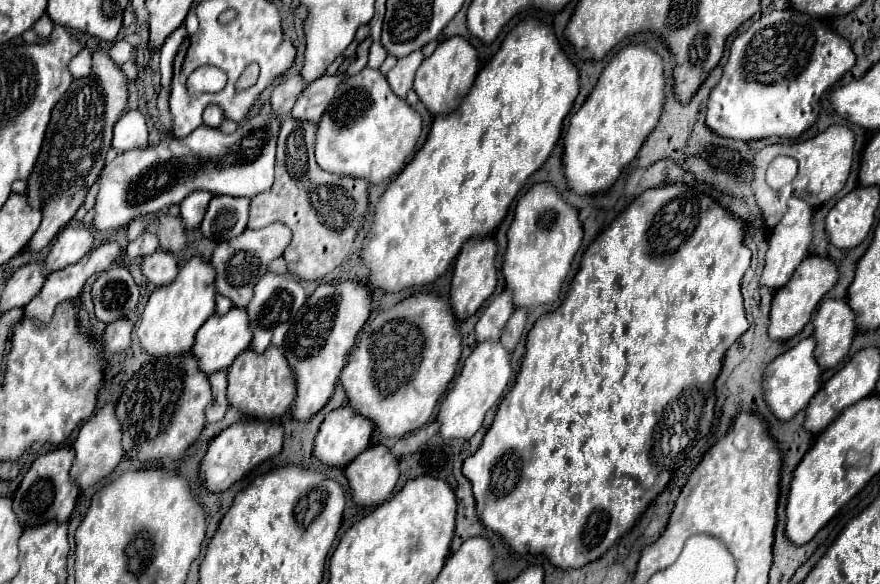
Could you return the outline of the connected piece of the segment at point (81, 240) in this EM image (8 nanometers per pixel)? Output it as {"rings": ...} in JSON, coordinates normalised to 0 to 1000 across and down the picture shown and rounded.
{"rings":[[[97,387],[72,390],[51,445],[51,452],[53,452],[51,466],[58,469],[67,459],[85,452],[90,442],[94,442],[106,425],[106,414],[108,414],[108,401],[106,401],[106,394],[101,394]]]}

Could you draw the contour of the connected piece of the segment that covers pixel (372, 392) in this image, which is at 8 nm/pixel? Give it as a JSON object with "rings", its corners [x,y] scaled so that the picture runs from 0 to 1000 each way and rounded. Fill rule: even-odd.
{"rings":[[[474,500],[456,514],[447,527],[431,534],[426,548],[415,555],[413,572],[408,572],[406,596],[401,596],[401,603],[397,606],[397,620],[388,637],[388,658],[394,671],[399,699],[422,716],[435,740],[435,747],[456,750],[465,740],[476,736],[490,716],[492,699],[497,695],[499,682],[519,637],[522,613],[524,572],[510,514],[490,500]]]}

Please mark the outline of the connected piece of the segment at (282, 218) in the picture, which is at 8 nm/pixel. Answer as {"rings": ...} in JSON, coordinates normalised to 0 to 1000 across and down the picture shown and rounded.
{"rings":[[[326,199],[319,212],[315,240],[315,277],[313,277],[313,315],[306,329],[297,329],[285,342],[283,390],[301,390],[308,380],[326,384],[333,397],[331,418],[324,425],[324,449],[328,466],[342,479],[360,479],[378,466],[397,435],[408,397],[408,384],[415,373],[419,353],[419,312],[413,305],[397,305],[390,298],[369,295],[358,277],[358,226],[360,212],[335,205]]]}

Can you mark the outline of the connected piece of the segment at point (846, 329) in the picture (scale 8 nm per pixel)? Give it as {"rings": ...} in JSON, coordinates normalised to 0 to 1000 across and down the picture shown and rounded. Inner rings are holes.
{"rings":[[[935,514],[926,538],[926,613],[940,634],[949,630],[965,603],[972,575],[972,538],[963,514]]]}

